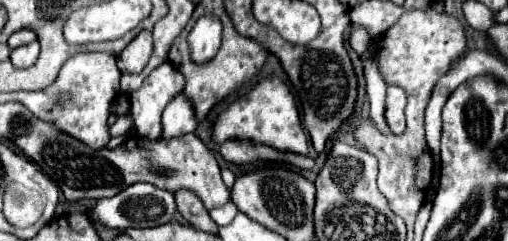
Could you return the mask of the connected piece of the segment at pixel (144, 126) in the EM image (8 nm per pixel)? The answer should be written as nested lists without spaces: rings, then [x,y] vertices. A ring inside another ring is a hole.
[[[161,64],[159,68],[155,68],[143,80],[143,86],[131,96],[131,102],[133,102],[133,118],[135,118],[135,128],[137,128],[139,136],[149,138],[149,140],[157,140],[159,138],[161,112],[175,98],[175,94],[181,94],[183,92],[183,88],[185,88],[185,76],[181,76],[181,72],[173,70],[173,66],[169,66],[169,64]]]

